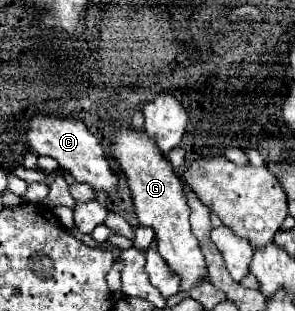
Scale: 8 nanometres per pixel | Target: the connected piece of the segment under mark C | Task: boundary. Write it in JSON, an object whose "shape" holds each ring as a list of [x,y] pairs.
{"shape":[[[37,115],[31,119],[27,129],[27,145],[37,157],[53,157],[59,167],[69,171],[79,183],[91,185],[95,191],[113,193],[117,189],[117,175],[109,169],[107,157],[99,141],[89,133],[83,121],[73,117],[55,117],[55,115]]]}

